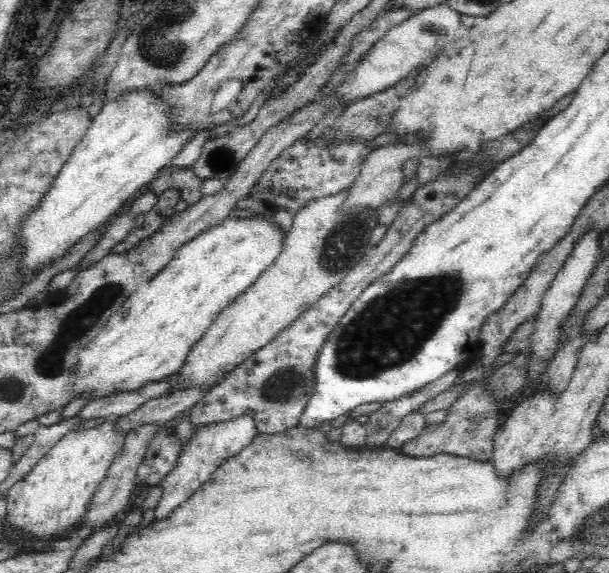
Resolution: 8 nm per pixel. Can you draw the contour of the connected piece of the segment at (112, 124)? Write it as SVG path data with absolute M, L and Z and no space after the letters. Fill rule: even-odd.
M146 90L124 94L122 98L108 100L92 119L88 131L80 143L76 144L68 161L62 165L60 173L52 181L52 187L40 199L40 207L31 212L21 224L22 245L24 245L24 269L36 269L50 265L52 259L68 254L80 239L98 228L110 215L115 213L138 189L157 177L162 167L168 165L182 147L192 139L188 131L168 134L168 104L166 96L159 97L159 102Z

